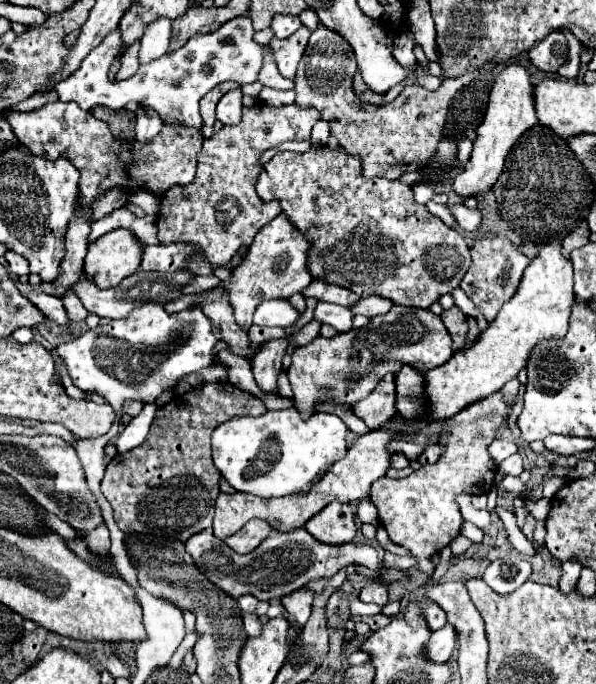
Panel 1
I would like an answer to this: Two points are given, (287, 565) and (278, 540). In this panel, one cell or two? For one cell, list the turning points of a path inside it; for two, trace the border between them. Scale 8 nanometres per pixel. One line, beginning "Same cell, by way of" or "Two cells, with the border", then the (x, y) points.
Same cell, by way of (285, 555)

